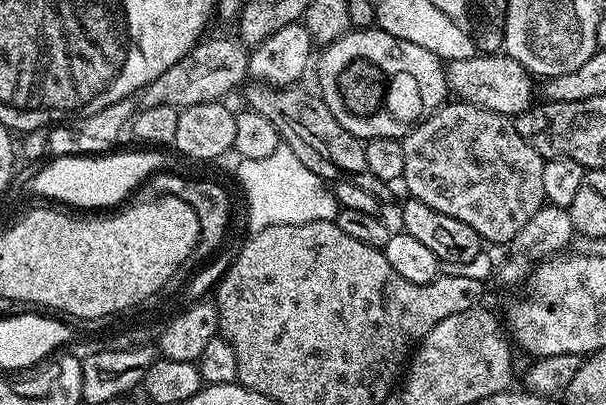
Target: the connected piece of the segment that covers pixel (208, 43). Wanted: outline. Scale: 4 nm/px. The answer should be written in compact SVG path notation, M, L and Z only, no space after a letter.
M218 36L215 40L203 39L188 55L180 58L176 66L168 66L160 78L156 78L140 93L141 107L172 106L179 110L188 106L196 106L204 102L225 101L226 95L233 88L241 89L247 83L250 71L250 52L241 39L229 40L226 36Z

